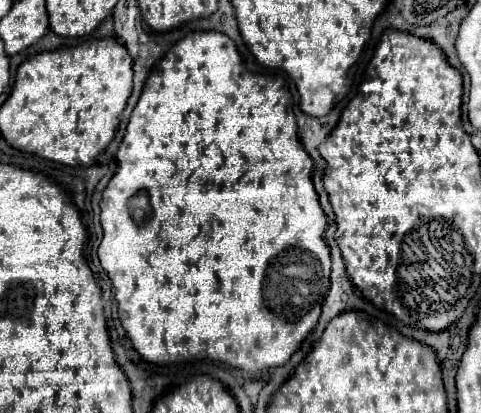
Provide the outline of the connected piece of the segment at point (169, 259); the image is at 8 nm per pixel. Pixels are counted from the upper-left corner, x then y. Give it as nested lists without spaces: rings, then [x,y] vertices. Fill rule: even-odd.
[[[192,31],[174,43],[174,47],[150,71],[140,99],[130,115],[130,123],[126,127],[126,135],[120,143],[116,159],[118,171],[102,191],[100,201],[104,239],[98,247],[98,259],[114,283],[122,327],[126,329],[134,349],[142,355],[142,359],[150,363],[176,363],[192,357],[214,359],[248,373],[284,365],[304,341],[304,337],[314,329],[320,317],[320,305],[330,287],[330,249],[324,241],[328,219],[318,203],[318,193],[312,185],[312,159],[304,151],[296,133],[296,119],[290,109],[290,89],[286,79],[280,75],[270,77],[254,75],[248,70],[242,71],[242,59],[228,35],[218,31]],[[138,189],[146,189],[148,197],[152,199],[152,219],[144,225],[136,225],[126,207],[128,199]]]

